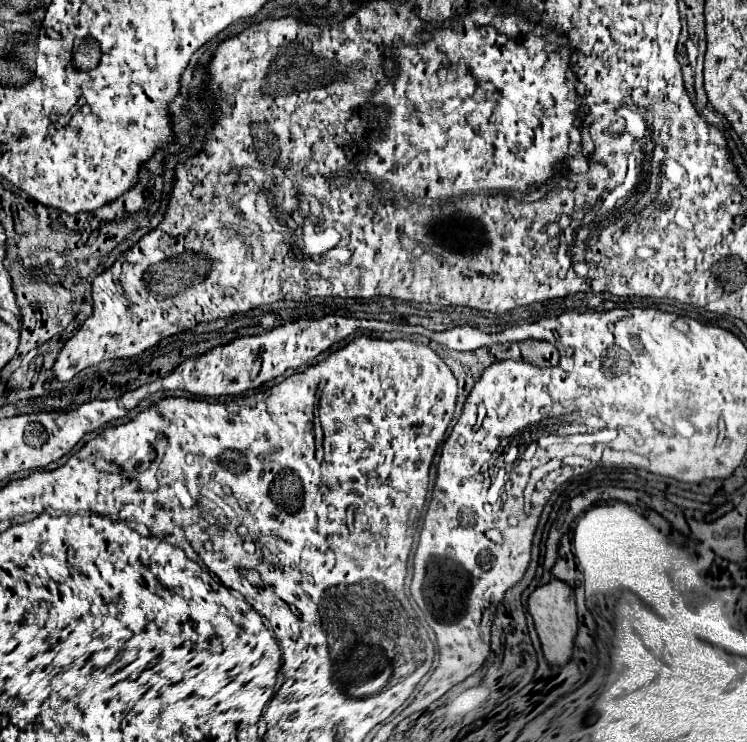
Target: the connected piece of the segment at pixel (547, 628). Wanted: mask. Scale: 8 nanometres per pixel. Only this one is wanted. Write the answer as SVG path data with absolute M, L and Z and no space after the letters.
M552 579L550 583L536 587L528 597L528 611L534 619L536 633L542 643L542 651L548 663L552 665L564 665L568 663L572 649L574 649L574 637L578 633L578 617L576 617L576 599L574 589L560 579Z

